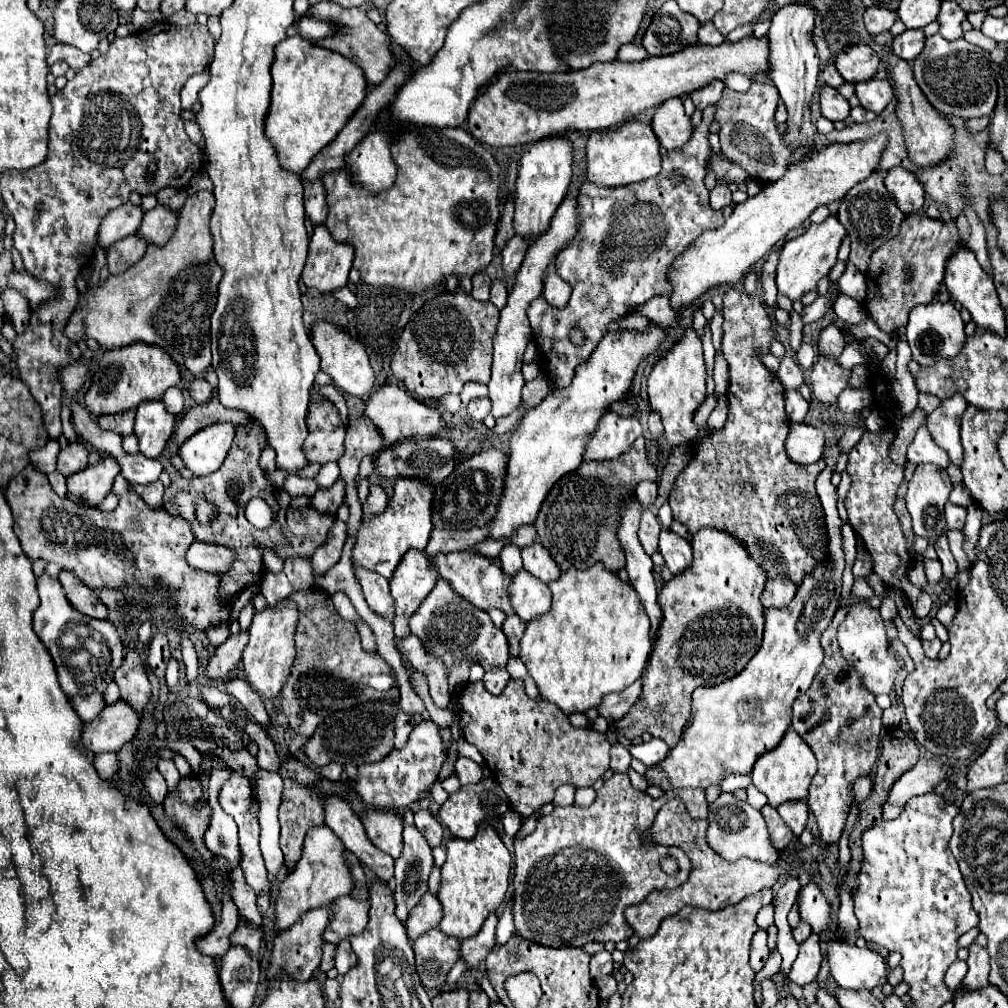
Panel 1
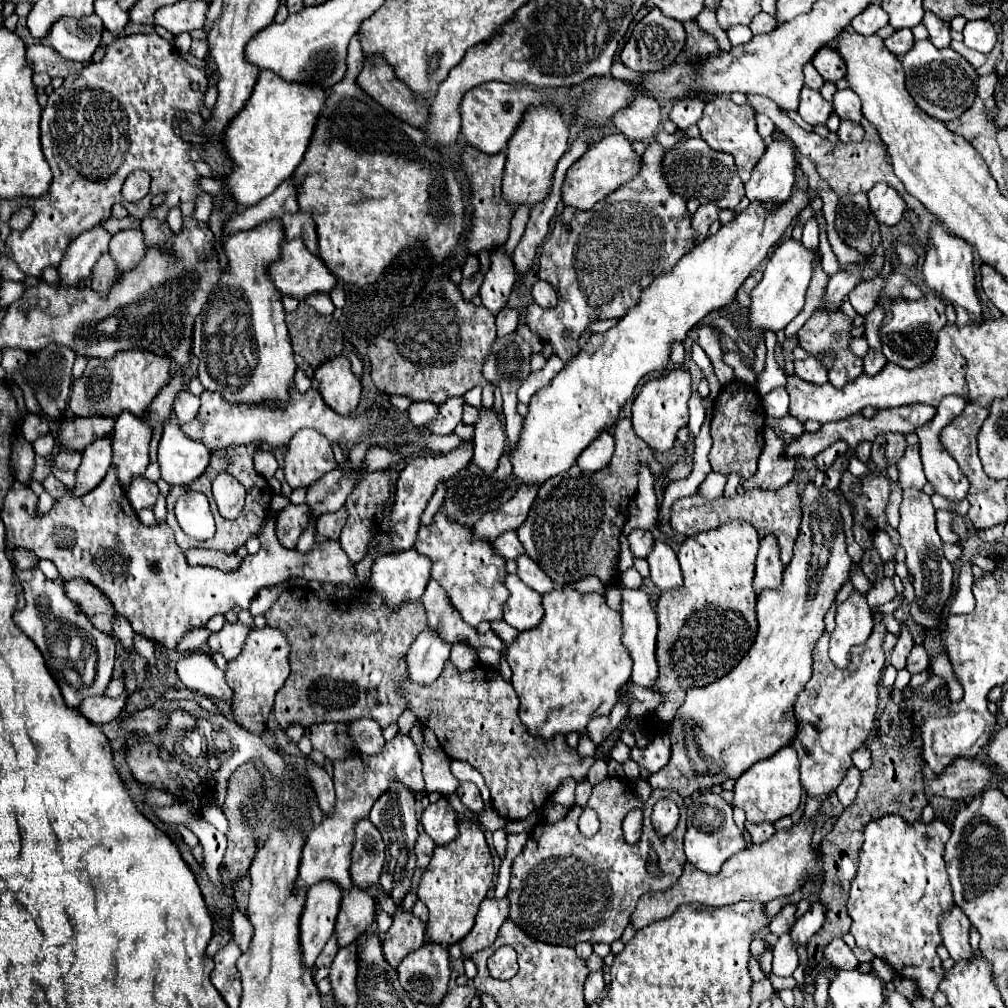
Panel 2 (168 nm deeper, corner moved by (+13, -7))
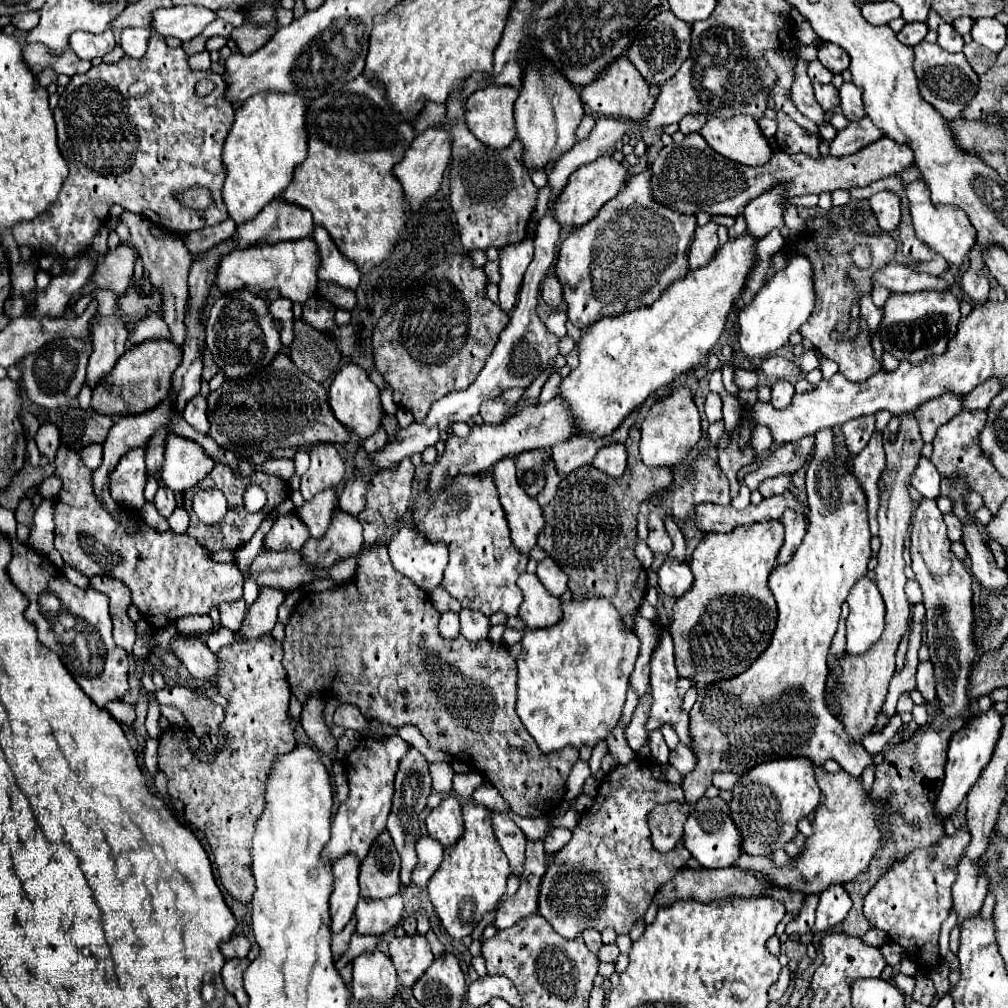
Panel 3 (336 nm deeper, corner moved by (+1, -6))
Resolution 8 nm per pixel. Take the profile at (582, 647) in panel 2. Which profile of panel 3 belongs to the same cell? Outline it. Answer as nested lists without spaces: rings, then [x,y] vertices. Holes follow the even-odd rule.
[[[601,597],[563,603],[563,619],[541,631],[527,631],[521,639],[523,651],[517,657],[519,669],[519,693],[517,693],[517,715],[529,735],[537,741],[543,753],[553,753],[565,745],[581,749],[583,745],[595,747],[607,733],[619,723],[629,675],[637,661],[639,639],[629,631],[617,613],[617,609]]]

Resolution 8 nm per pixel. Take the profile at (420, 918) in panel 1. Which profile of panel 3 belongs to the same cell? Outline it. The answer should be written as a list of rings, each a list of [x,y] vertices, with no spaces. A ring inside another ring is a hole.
[[[419,933],[415,937],[407,935],[403,939],[395,937],[389,943],[389,955],[391,955],[391,961],[395,963],[397,977],[405,989],[411,989],[435,959],[427,939]]]

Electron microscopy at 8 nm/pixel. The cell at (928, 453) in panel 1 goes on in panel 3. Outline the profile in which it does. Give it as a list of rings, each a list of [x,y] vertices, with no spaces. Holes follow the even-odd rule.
[[[921,457],[919,461],[919,467],[915,469],[915,475],[911,475],[911,485],[927,499],[937,499],[939,497],[939,481],[941,481],[941,475],[939,471],[935,469],[935,465]]]

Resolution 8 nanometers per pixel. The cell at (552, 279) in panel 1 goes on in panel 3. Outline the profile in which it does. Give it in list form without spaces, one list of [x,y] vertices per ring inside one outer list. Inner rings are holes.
[[[545,277],[541,283],[541,295],[549,307],[557,307],[563,301],[563,289],[557,277]]]

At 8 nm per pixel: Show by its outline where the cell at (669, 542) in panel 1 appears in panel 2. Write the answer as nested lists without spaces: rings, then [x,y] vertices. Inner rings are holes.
[[[655,542],[653,550],[647,556],[651,568],[651,580],[659,590],[673,590],[683,584],[681,568],[677,554],[665,542]]]

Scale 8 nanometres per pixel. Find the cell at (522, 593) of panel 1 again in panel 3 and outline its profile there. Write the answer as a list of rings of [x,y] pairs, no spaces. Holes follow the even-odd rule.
[[[523,573],[517,581],[525,599],[519,609],[519,617],[527,623],[529,629],[551,627],[563,617],[561,599],[551,597],[549,591],[539,583],[539,577],[533,573]]]

